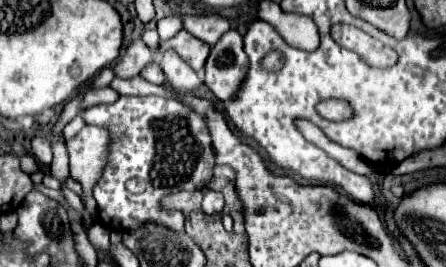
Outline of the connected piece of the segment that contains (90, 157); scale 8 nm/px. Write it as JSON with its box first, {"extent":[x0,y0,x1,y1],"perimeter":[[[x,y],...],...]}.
{"extent":[66,126,108,216],"perimeter":[[[84,126],[76,138],[66,142],[66,148],[70,156],[70,176],[82,186],[86,212],[90,216],[96,216],[96,200],[92,196],[92,188],[96,180],[100,180],[104,164],[108,164],[108,128]]]}

